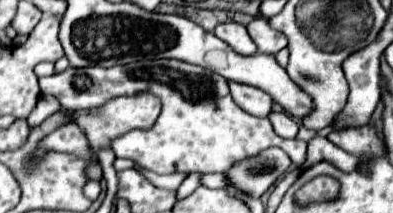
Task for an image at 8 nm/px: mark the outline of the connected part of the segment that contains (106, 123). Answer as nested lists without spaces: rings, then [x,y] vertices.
[[[135,94],[135,96],[129,96],[129,98],[115,98],[115,100],[109,100],[109,104],[101,106],[101,108],[95,108],[91,112],[75,112],[73,118],[77,120],[77,124],[81,124],[81,128],[85,130],[87,138],[89,138],[89,146],[93,150],[93,162],[97,160],[95,158],[95,152],[101,148],[101,146],[109,146],[109,140],[133,130],[133,128],[149,128],[157,116],[161,112],[161,102],[157,100],[157,96],[153,94]]]

